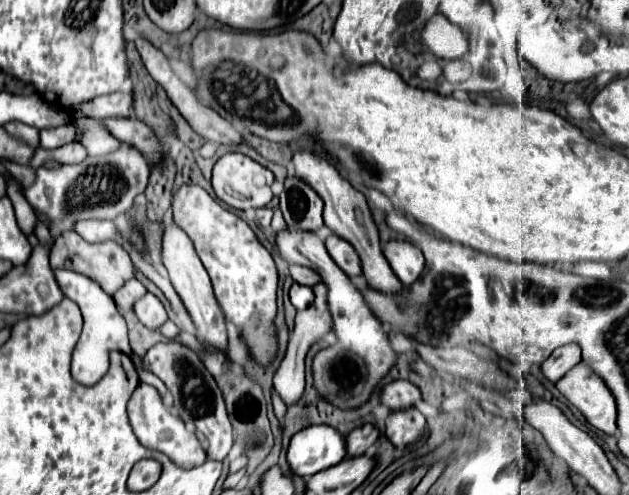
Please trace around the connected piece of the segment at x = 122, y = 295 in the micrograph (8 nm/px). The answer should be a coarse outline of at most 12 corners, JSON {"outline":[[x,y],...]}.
{"outline":[[137,279],[127,281],[117,293],[119,309],[133,311],[133,303],[147,293]]}

